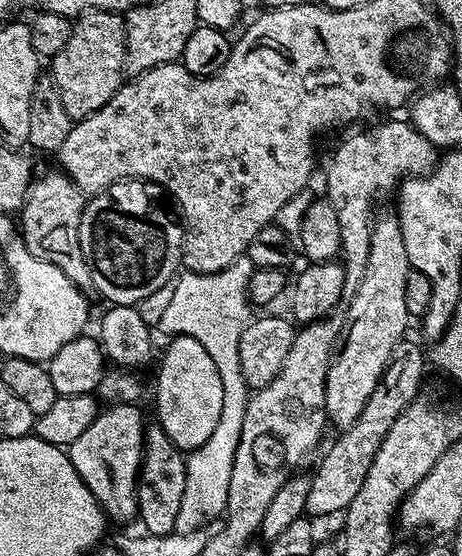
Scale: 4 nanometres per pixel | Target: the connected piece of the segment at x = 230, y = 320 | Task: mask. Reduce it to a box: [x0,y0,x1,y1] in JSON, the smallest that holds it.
[157,256,256,533]

